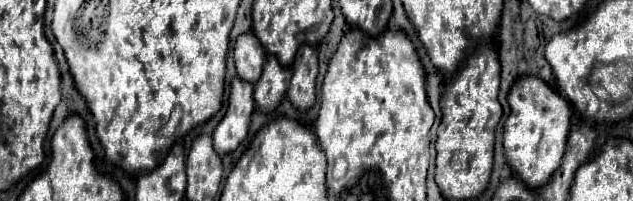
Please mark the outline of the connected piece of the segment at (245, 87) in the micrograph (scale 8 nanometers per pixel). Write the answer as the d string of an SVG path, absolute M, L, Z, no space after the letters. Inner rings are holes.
M234 78L232 80L232 94L230 94L230 104L228 112L222 118L222 122L214 130L214 148L220 156L234 152L240 142L248 136L248 126L250 126L250 116L254 112L254 86L246 80Z

